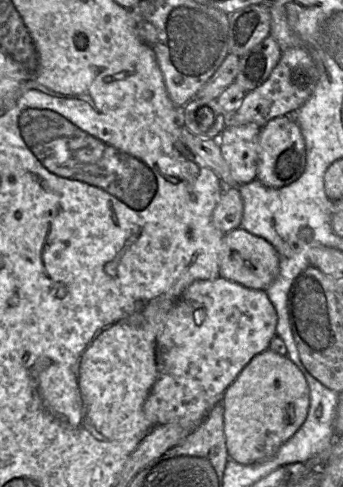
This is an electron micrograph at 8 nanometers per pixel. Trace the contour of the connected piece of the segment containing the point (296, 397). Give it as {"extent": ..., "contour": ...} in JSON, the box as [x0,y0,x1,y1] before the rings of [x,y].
{"extent":[224,350,309,465],"contour":[[[265,350],[251,359],[225,391],[224,434],[229,459],[243,465],[273,457],[306,420],[309,411],[309,387],[286,355]]]}

